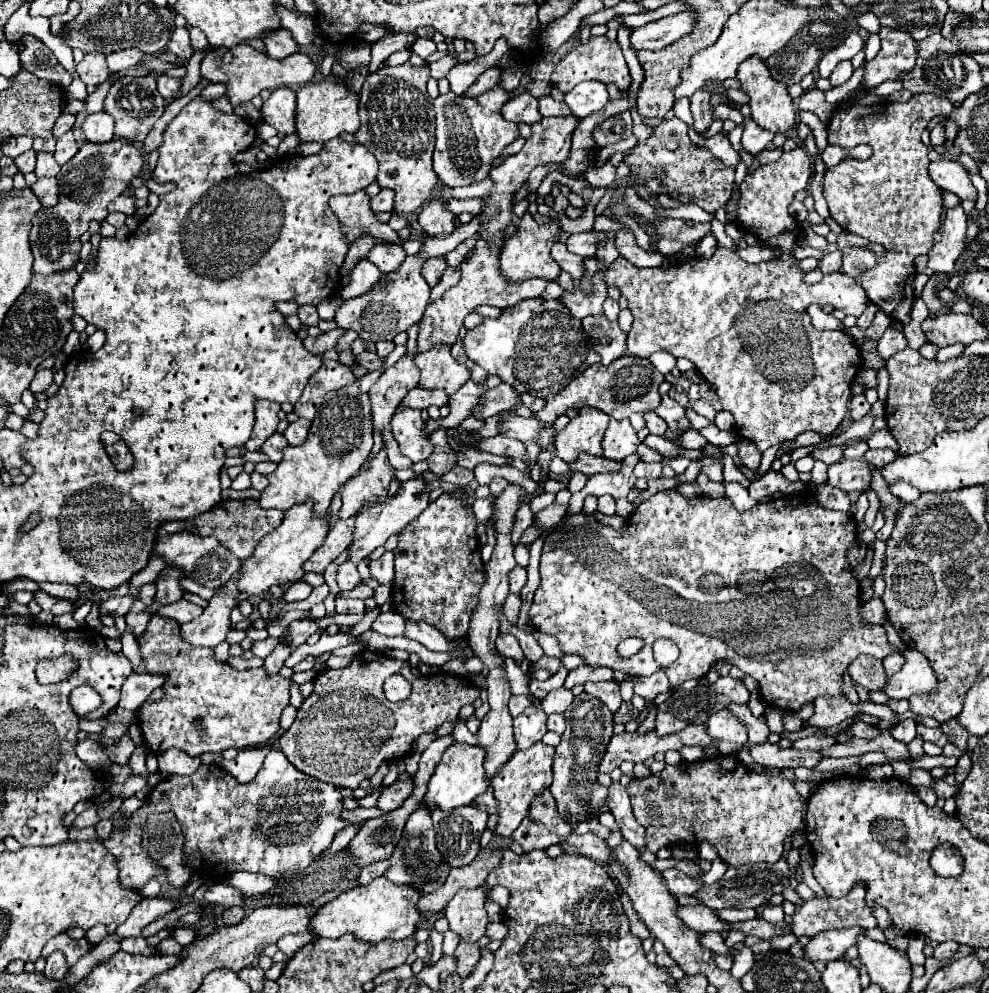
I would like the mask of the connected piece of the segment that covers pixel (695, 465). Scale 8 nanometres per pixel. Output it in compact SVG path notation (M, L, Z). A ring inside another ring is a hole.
M692 461L686 471L681 475L676 475L676 479L680 482L693 482L700 473L701 463Z

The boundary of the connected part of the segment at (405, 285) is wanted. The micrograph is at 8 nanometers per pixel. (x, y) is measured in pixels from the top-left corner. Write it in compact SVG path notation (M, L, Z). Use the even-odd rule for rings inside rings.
M465 225L457 227L451 235L447 237L427 237L423 243L423 249L413 255L407 257L403 261L403 265L395 271L387 275L387 281L379 281L375 289L367 291L365 295L359 295L355 299L345 301L337 313L335 313L335 323L341 329L351 329L357 331L357 335L365 341L393 341L393 337L401 331L407 331L413 323L417 323L423 317L423 311L429 303L429 285L425 283L425 279L421 277L421 265L425 263L425 259L431 257L439 257L445 255L449 251L453 251L461 241L465 241L469 237L469 231L465 229ZM373 297L381 297L381 303L377 303Z

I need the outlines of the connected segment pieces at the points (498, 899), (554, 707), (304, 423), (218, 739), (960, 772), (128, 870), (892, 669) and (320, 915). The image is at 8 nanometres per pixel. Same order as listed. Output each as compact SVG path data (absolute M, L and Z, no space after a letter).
M500 885L493 886L488 893L488 900L496 902L504 910L507 908L509 898L509 891Z
M561 687L561 689L551 691L545 699L541 699L541 705L543 705L543 711L547 715L551 715L551 713L565 713L565 709L571 705L571 701L573 701L571 691Z
M297 419L295 423L289 423L287 431L283 433L289 441L289 445L303 445L303 439L307 439L307 431L311 427L311 421L307 419Z
M155 613L145 633L139 637L145 671L149 675L165 677L163 697L159 701L147 701L139 709L139 727L151 751L159 753L169 747L177 747L189 753L191 757L199 757L205 751L221 753L223 749L229 749L229 747L245 749L245 747L265 745L273 741L273 737L279 731L279 715L289 705L289 683L291 681L283 679L281 675L267 677L263 667L237 671L231 665L217 661L213 655L213 649L191 647L191 643L187 643L183 635L179 635L179 625L181 623L175 623L175 619Z
M963 753L959 757L959 761L957 761L957 767L955 767L955 779L957 779L957 783L963 783L965 777L969 775L969 771L971 771L971 757L969 757L969 753Z
M271 749L267 753L257 777L245 785L231 779L231 775L219 765L201 765L193 773L193 781L185 783L183 787L167 785L167 781L157 785L141 809L137 809L129 819L121 819L123 823L117 821L109 839L101 839L95 827L71 827L69 839L101 841L119 861L119 883L137 891L151 879L165 875L165 867L153 863L153 859L145 855L141 847L143 823L147 821L149 813L155 811L175 813L185 837L185 867L195 875L207 875L213 881L225 879L235 871L261 873L283 881L289 875L309 867L317 855L331 847L335 835L349 825L349 821L341 817L341 791L329 783L311 779L311 775L303 775L303 771L293 767L279 749Z
M893 653L893 655L889 655L885 661L883 661L883 667L885 667L885 673L891 677L891 675L895 675L901 667L903 667L903 663L905 663L905 659L903 659L903 653Z
M381 877L369 885L349 889L337 899L325 903L311 919L311 931L327 939L337 939L345 933L353 933L369 943L377 943L383 939L407 939L407 935L413 935L417 931L417 925L421 921L421 911L417 909L421 897L421 891L395 885L387 877Z

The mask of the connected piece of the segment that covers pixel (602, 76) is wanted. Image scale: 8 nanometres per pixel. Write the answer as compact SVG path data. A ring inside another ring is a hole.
M591 37L587 45L577 43L565 59L561 59L556 70L551 77L551 83L559 87L559 91L567 93L571 91L577 83L581 81L601 81L605 85L615 83L619 91L627 91L627 87L631 85L631 75L629 75L629 67L625 63L625 57L621 53L621 47L617 41L609 41L607 37Z

